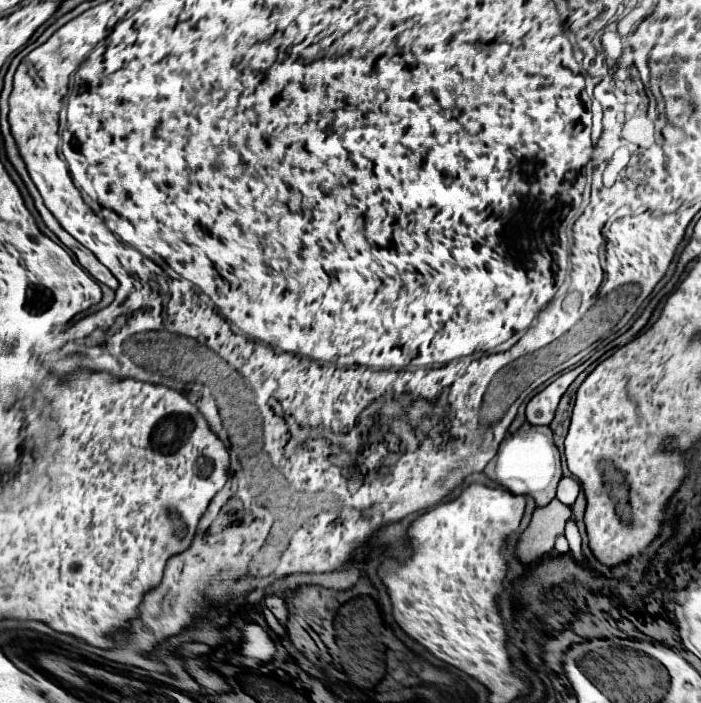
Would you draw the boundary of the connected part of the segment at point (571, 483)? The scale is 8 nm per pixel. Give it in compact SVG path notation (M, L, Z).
M563 476L557 487L556 498L562 503L572 506L580 489L581 487L576 479Z

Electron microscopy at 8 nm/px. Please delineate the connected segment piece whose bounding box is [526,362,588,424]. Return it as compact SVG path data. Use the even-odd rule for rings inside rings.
M582 362L580 366L562 372L554 382L550 382L542 392L538 392L530 402L526 404L526 422L530 424L550 424L554 418L554 410L566 392L566 388L574 382L574 378L588 366L588 362Z

